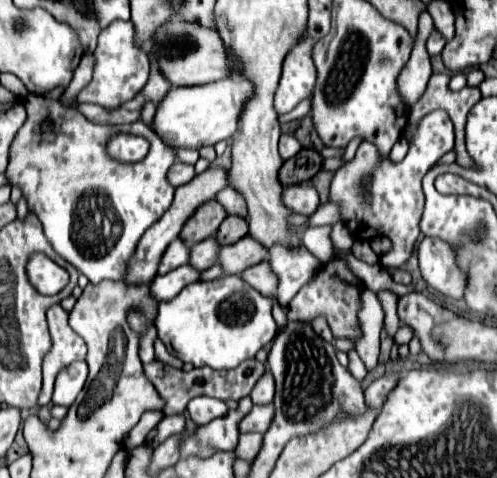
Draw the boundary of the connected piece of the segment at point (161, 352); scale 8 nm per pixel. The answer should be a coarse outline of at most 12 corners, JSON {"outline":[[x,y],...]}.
{"outline":[[155,338],[157,360],[167,362],[175,368],[183,366],[167,352],[159,338]]}

